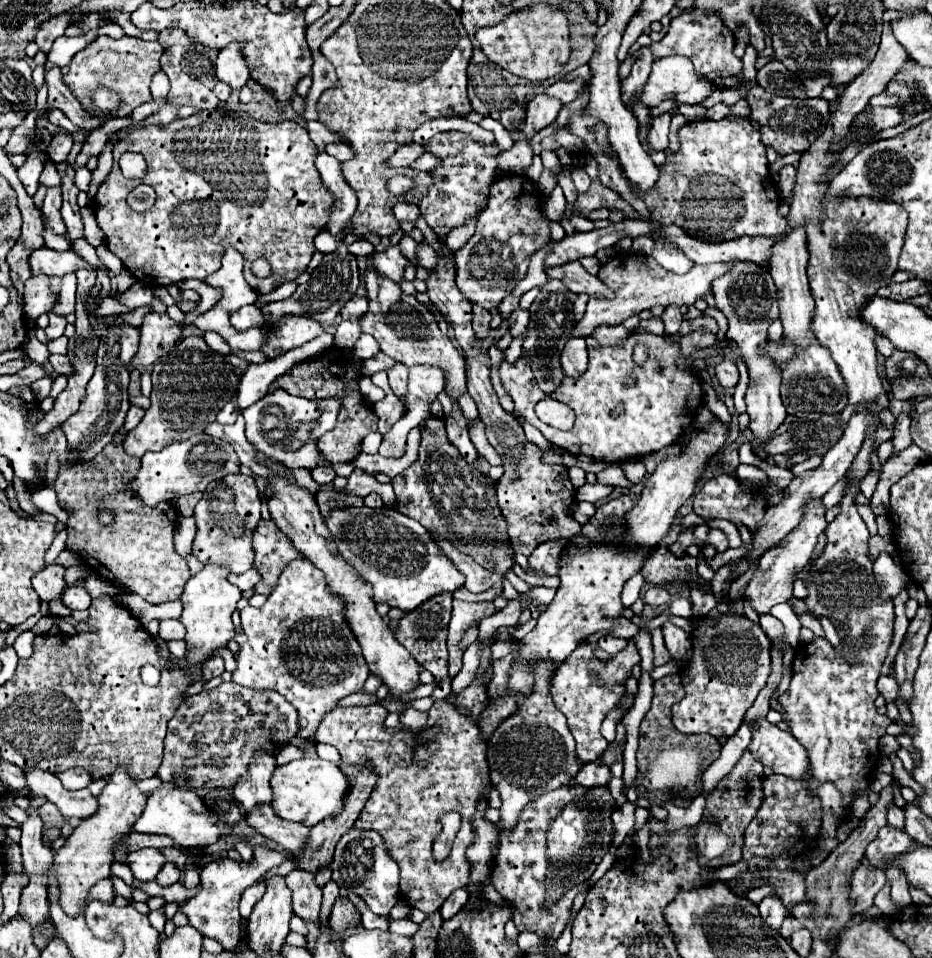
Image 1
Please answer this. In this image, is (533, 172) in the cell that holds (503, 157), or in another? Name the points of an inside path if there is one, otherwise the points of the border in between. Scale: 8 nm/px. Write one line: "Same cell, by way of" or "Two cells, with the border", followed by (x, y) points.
Two cells, with the border (525, 175), (535, 155)

